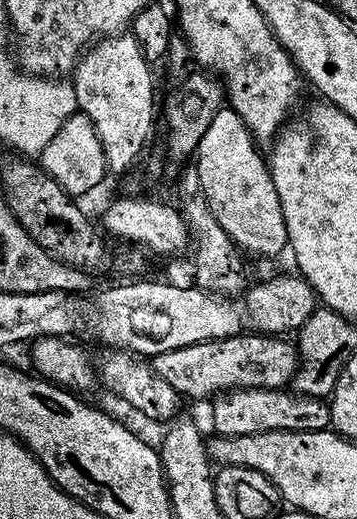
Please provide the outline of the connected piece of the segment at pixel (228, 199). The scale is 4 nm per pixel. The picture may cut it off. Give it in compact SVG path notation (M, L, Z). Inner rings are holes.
M226 110L220 111L212 117L210 128L199 140L195 153L195 161L197 160L195 176L199 181L200 195L202 192L206 202L209 203L208 215L213 220L221 216L221 223L216 227L219 229L221 225L225 224L224 228L229 228L229 233L233 232L228 239L231 241L233 237L237 236L232 242L234 245L241 240L241 243L236 246L238 249L241 249L244 244L253 244L253 224L257 224L257 228L261 228L261 220L265 220L265 216L269 216L269 212L273 212L273 208L277 208L277 202L281 199L279 193L273 196L275 182L272 181L270 165L261 157L261 152L257 147L259 147L258 140L246 126L241 115L238 112Z

